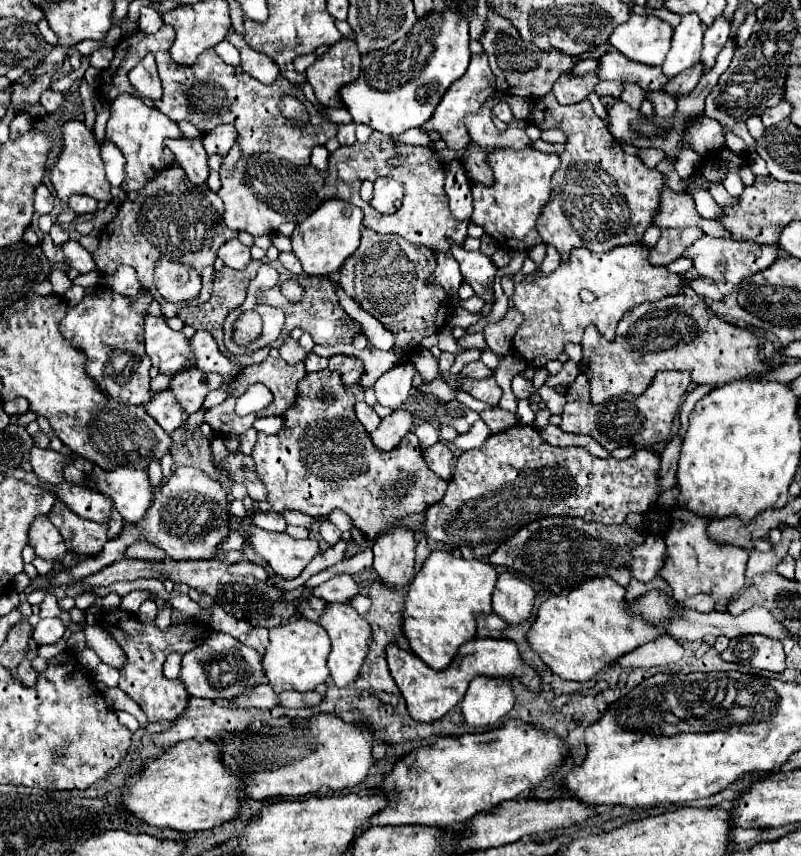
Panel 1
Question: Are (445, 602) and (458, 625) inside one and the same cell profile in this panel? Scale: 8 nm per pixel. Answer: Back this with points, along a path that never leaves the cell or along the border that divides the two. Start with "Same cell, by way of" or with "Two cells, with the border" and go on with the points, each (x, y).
Same cell, by way of (452, 613)

